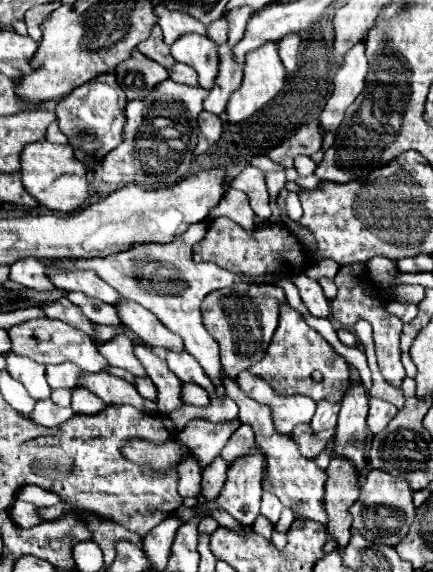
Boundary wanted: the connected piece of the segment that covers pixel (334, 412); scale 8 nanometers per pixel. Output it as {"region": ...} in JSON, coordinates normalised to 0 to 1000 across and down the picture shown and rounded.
{"region":[[[739,699],[734,703],[734,713],[730,713],[730,724],[716,738],[721,752],[739,755],[739,752],[753,752],[753,748],[771,748],[776,745],[776,731],[781,731],[781,717],[785,717],[785,706],[767,706],[758,699]]]}

